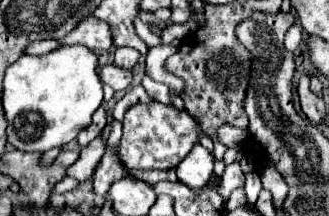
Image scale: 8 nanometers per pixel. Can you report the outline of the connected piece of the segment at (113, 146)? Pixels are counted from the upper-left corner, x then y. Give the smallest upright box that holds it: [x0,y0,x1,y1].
[93,120,127,196]

